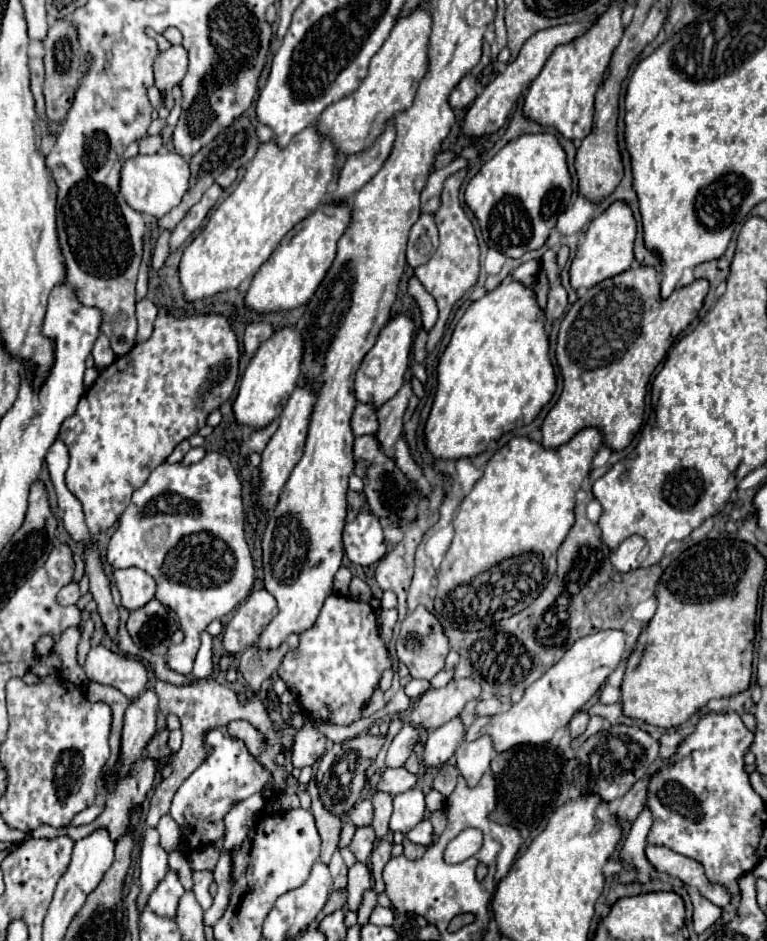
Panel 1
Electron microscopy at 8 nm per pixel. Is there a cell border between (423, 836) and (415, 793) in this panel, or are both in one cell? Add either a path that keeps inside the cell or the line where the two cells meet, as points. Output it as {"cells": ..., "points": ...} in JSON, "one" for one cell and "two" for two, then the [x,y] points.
{"cells":"two","points":[[406,834],[411,829],[414,829],[415,825],[419,824],[419,821],[422,821],[424,819]]}

